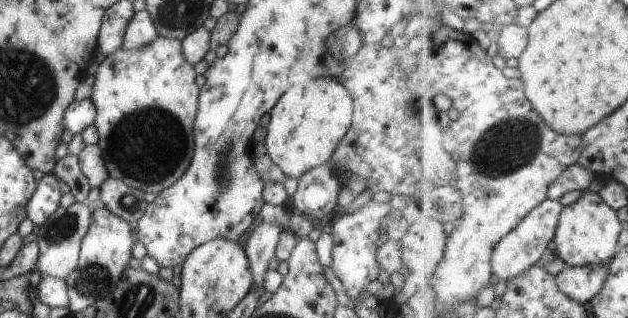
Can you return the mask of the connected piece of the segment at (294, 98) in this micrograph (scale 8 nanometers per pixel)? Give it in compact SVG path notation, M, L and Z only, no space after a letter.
M312 78L306 83L290 86L268 112L270 118L263 142L267 156L282 170L286 178L291 177L297 180L306 170L329 161L332 152L334 152L351 124L352 112L352 98L334 78Z

